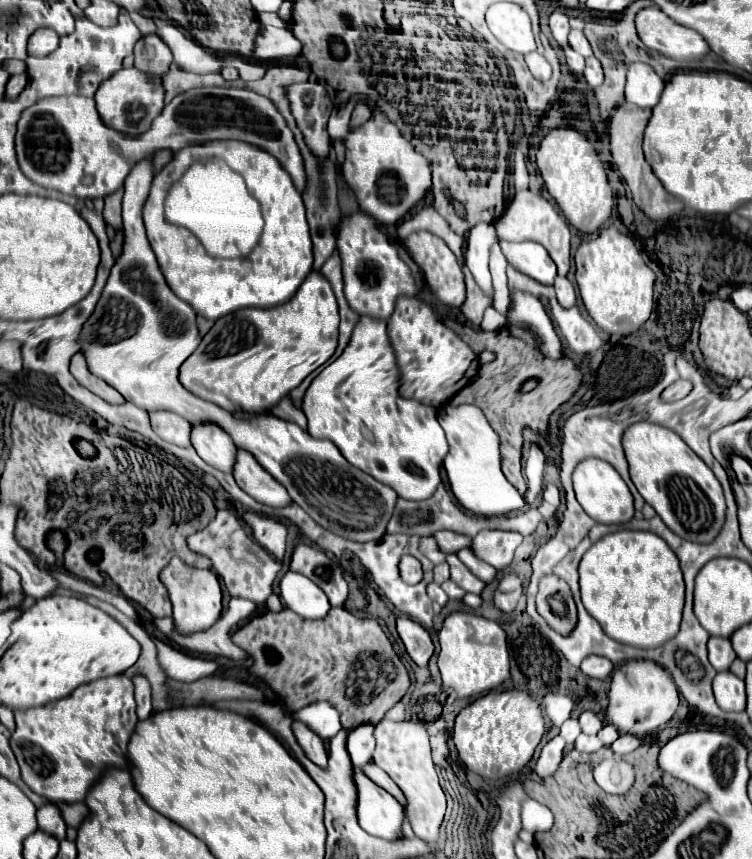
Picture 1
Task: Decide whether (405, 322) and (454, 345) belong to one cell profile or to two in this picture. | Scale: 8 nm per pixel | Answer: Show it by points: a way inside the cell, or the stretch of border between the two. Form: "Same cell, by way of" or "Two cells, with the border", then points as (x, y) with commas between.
Same cell, by way of (410, 329), (418, 324), (443, 344)

